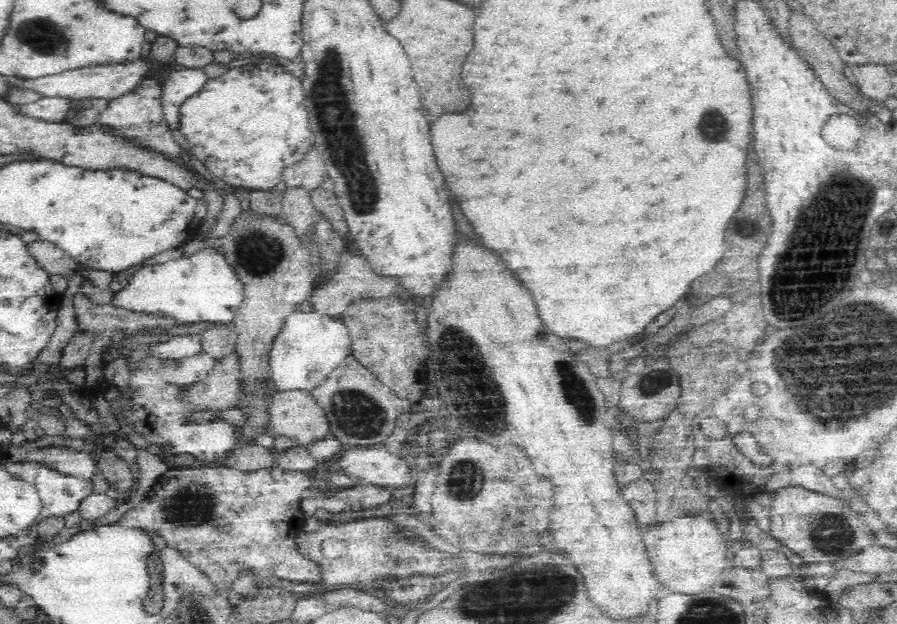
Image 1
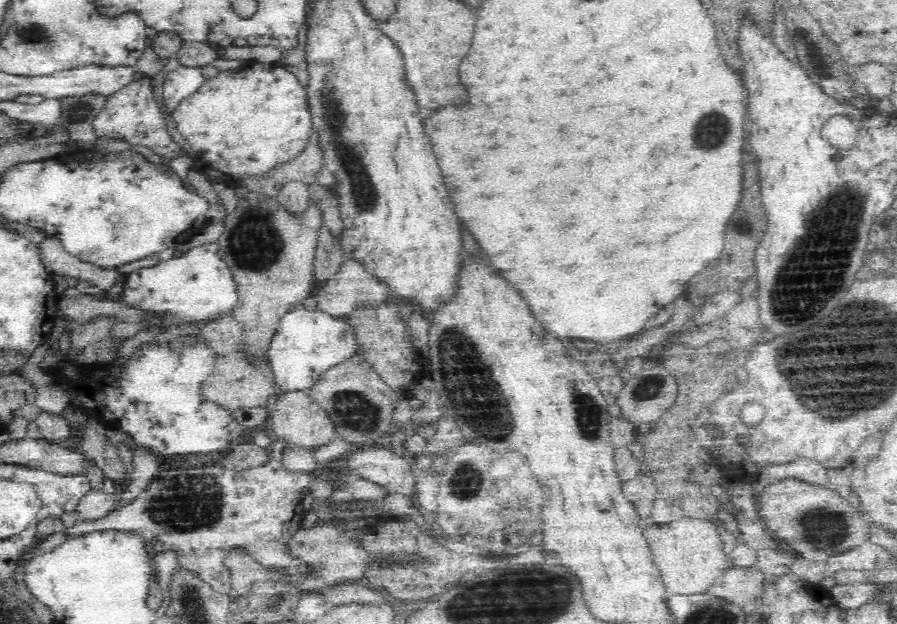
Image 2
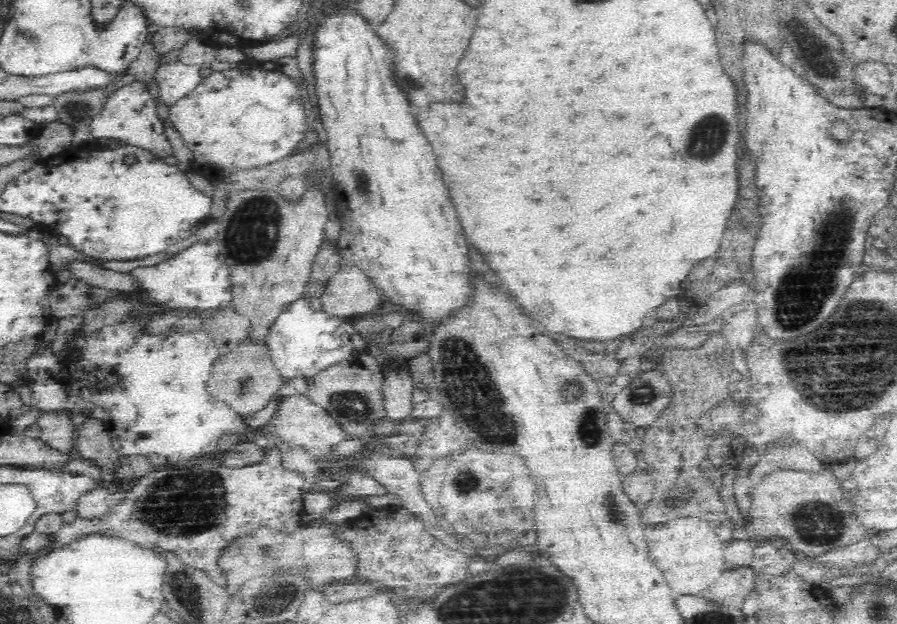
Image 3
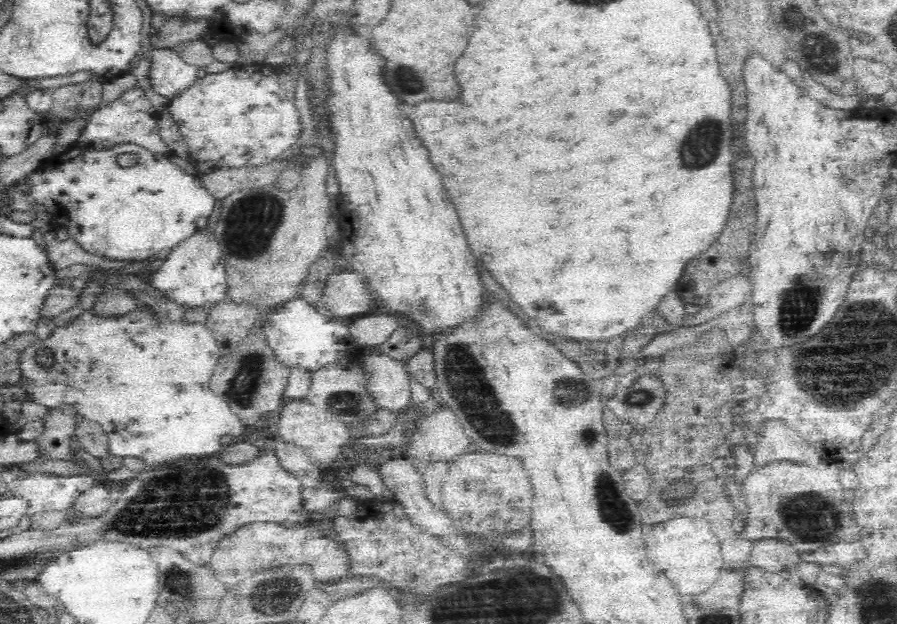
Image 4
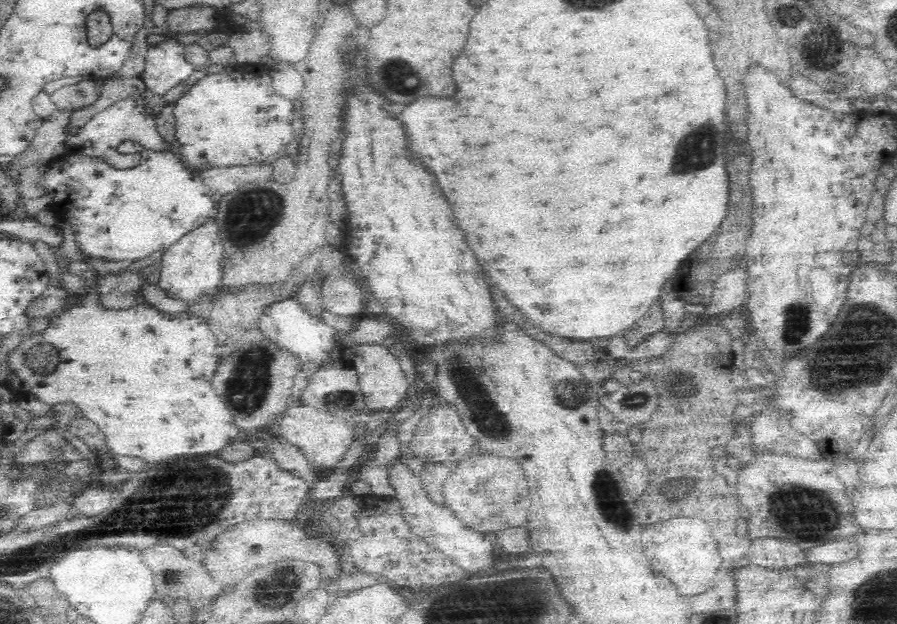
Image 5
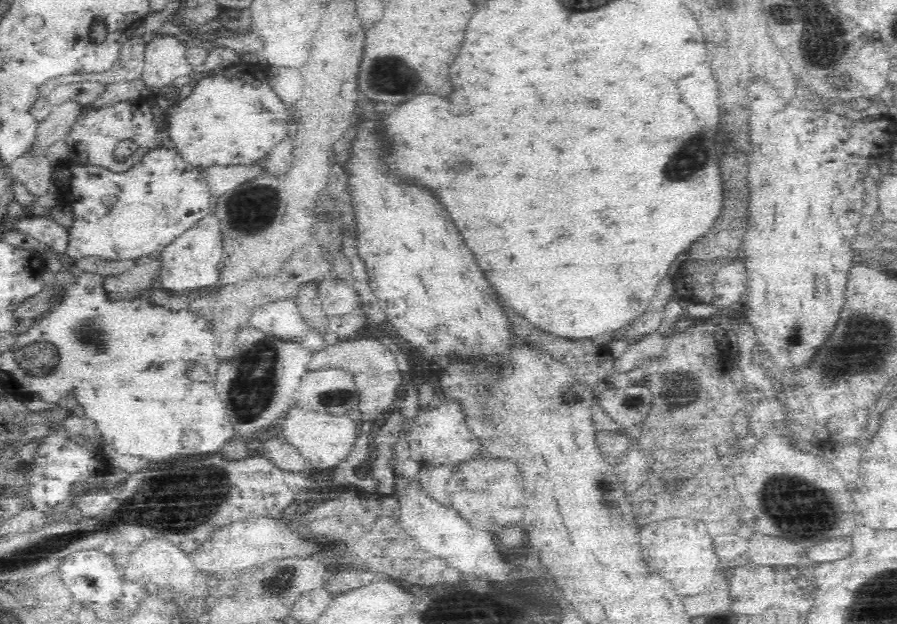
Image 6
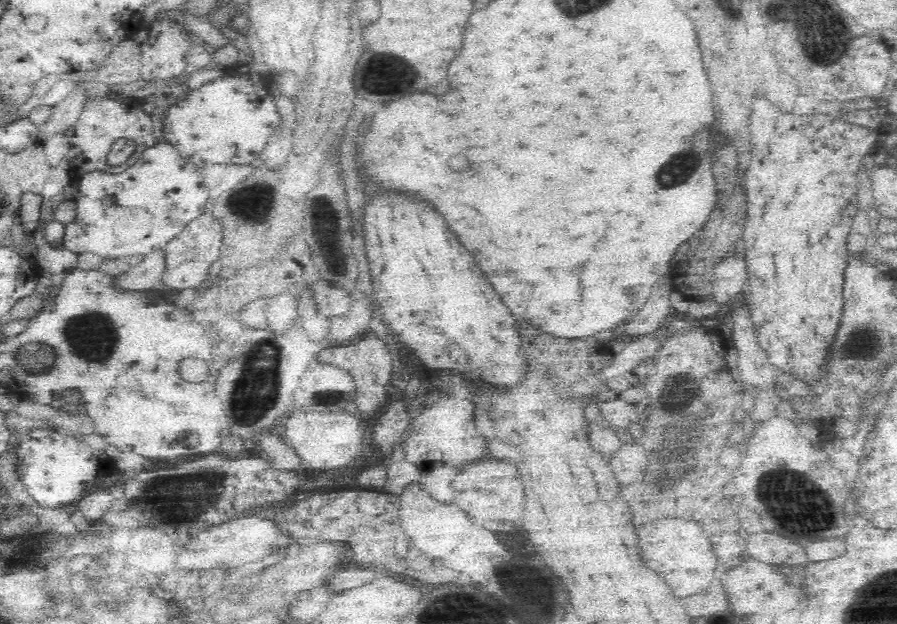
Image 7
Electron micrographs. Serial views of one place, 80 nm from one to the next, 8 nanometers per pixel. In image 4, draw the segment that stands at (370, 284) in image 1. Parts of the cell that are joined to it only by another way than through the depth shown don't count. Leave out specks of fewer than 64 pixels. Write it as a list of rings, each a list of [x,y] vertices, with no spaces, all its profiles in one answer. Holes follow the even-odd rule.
[[[350,268],[340,274],[332,272],[328,275],[321,300],[338,318],[356,314],[364,316],[372,307],[370,302],[374,302],[372,292],[364,286],[364,278]]]

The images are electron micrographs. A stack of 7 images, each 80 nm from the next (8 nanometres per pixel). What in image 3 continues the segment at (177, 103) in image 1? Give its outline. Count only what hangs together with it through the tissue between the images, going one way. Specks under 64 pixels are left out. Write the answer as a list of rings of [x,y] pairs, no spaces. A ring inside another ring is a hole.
[[[160,55],[160,62],[153,80],[158,86],[159,98],[170,106],[198,86],[202,78],[200,77],[202,67],[184,64],[180,60],[165,64],[162,62],[162,56]]]

